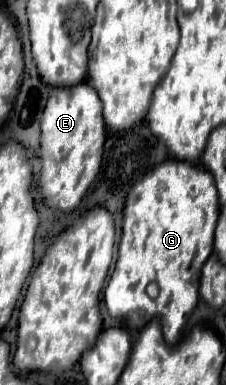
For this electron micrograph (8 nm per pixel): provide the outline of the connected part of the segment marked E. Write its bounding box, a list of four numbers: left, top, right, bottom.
[39,82,105,212]

